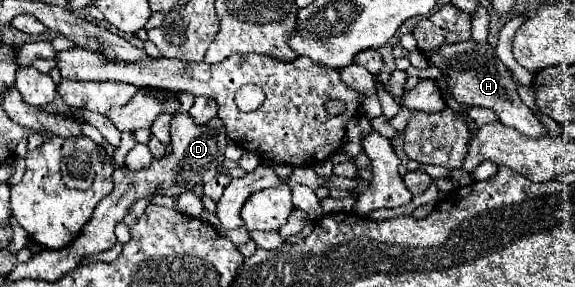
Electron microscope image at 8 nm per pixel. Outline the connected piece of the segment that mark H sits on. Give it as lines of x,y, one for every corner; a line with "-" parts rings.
472,39
466,43
456,45
442,45
436,53
426,53
428,65
434,65
444,71
446,77
450,77
450,91
456,101
472,107
490,107
496,111
500,121
508,127
520,129
522,135
538,139
548,137
546,127
538,121
538,117
522,103
522,99
516,93
516,83
512,81
510,71
504,67
504,63
496,57
494,47
478,45

